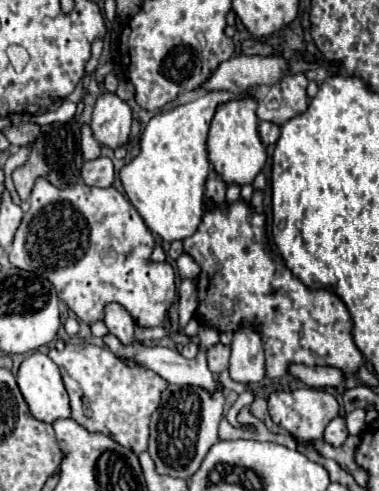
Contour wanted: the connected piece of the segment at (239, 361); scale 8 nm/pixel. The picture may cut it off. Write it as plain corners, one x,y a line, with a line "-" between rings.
242,327
234,333
228,371
234,381
246,385
264,379
264,347
260,335
252,331
252,327

